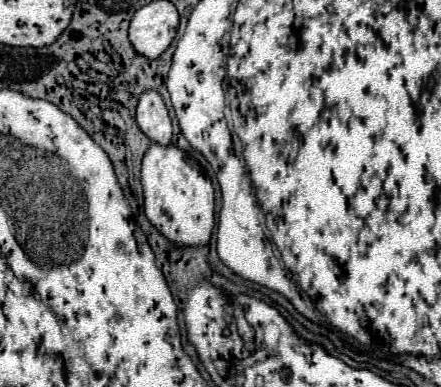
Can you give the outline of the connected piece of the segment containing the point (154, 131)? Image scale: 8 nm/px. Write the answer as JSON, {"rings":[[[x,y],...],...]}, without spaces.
{"rings":[[[145,91],[139,97],[135,121],[139,129],[159,145],[171,143],[171,119],[167,113],[167,107],[157,91]]]}

